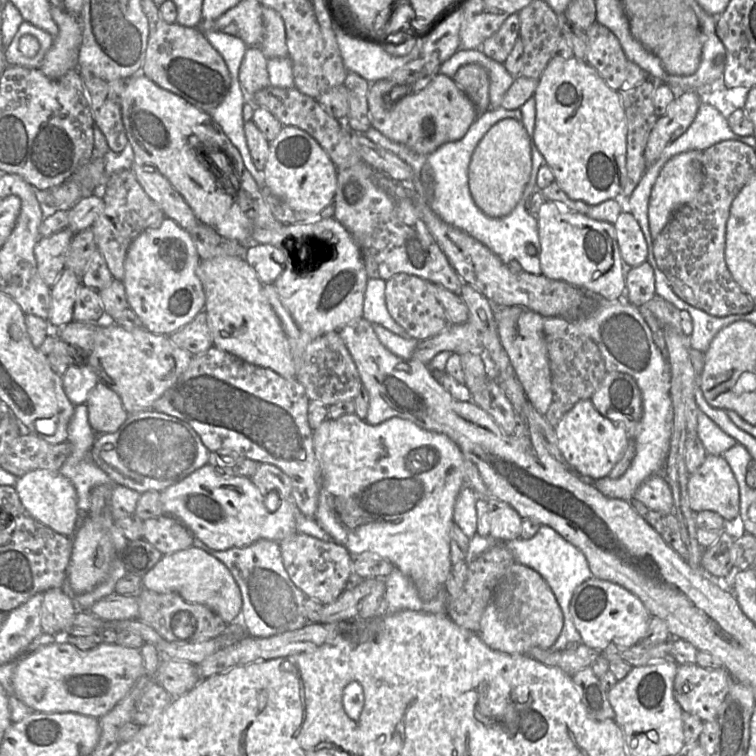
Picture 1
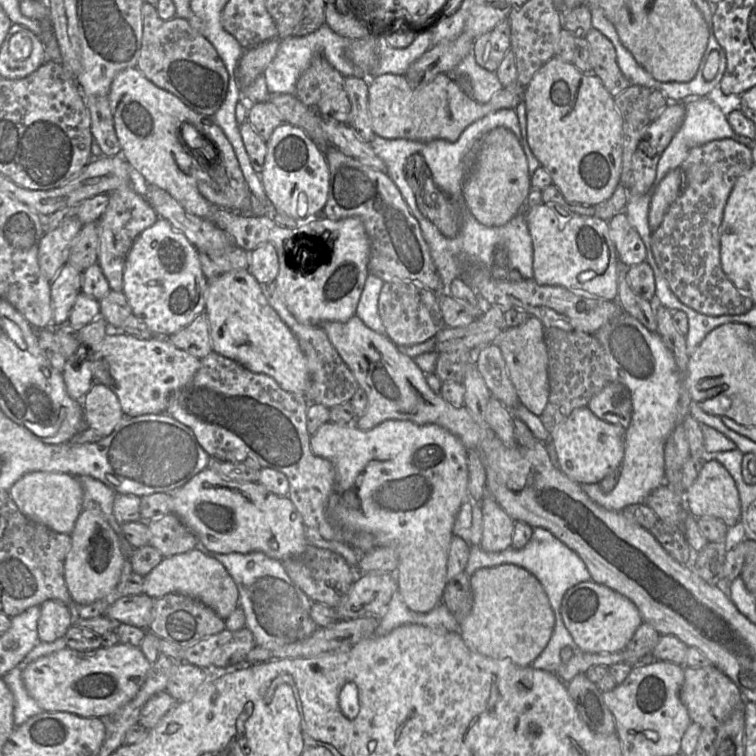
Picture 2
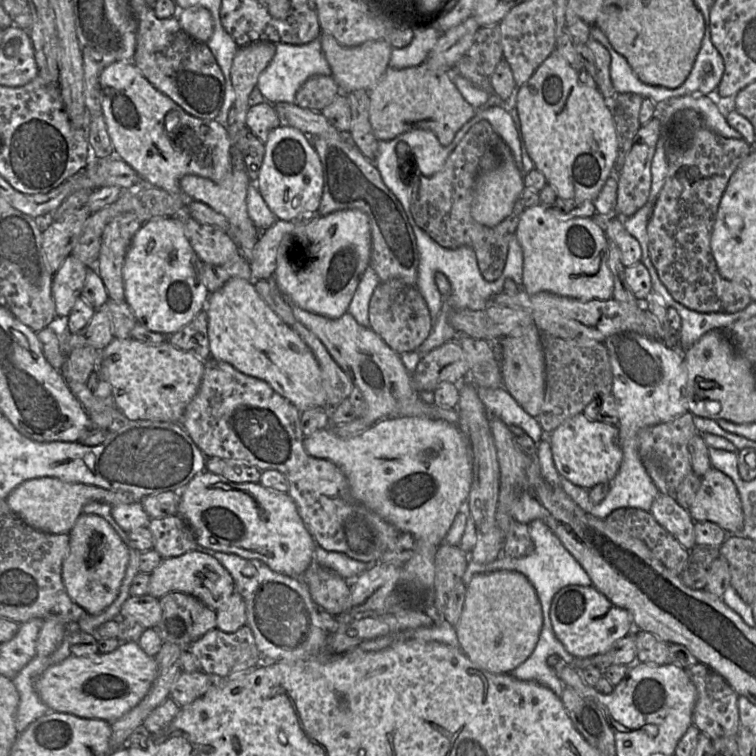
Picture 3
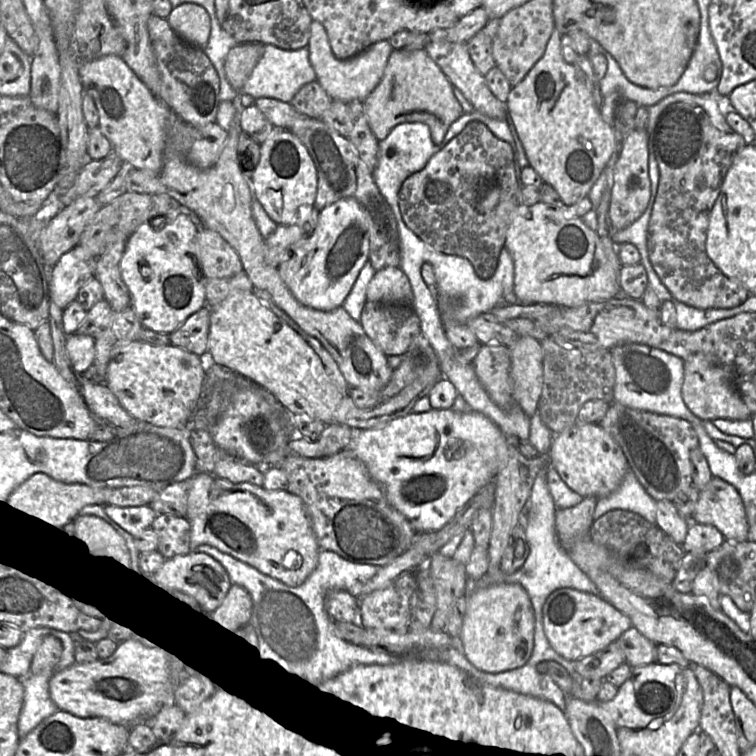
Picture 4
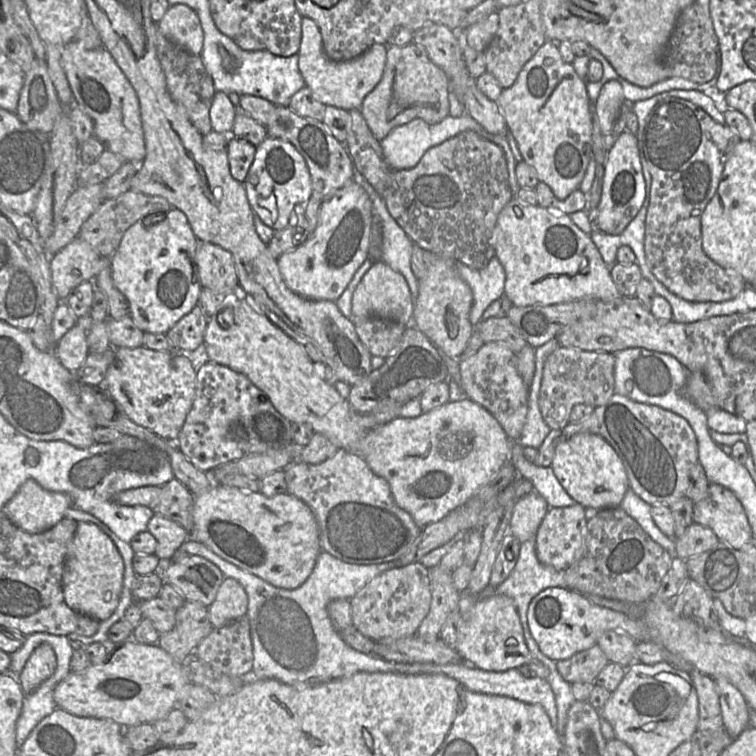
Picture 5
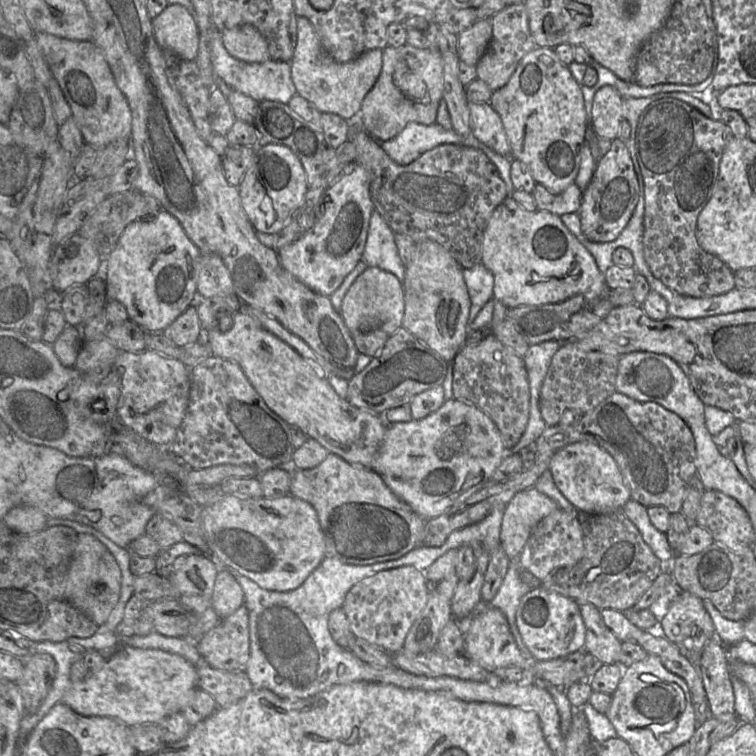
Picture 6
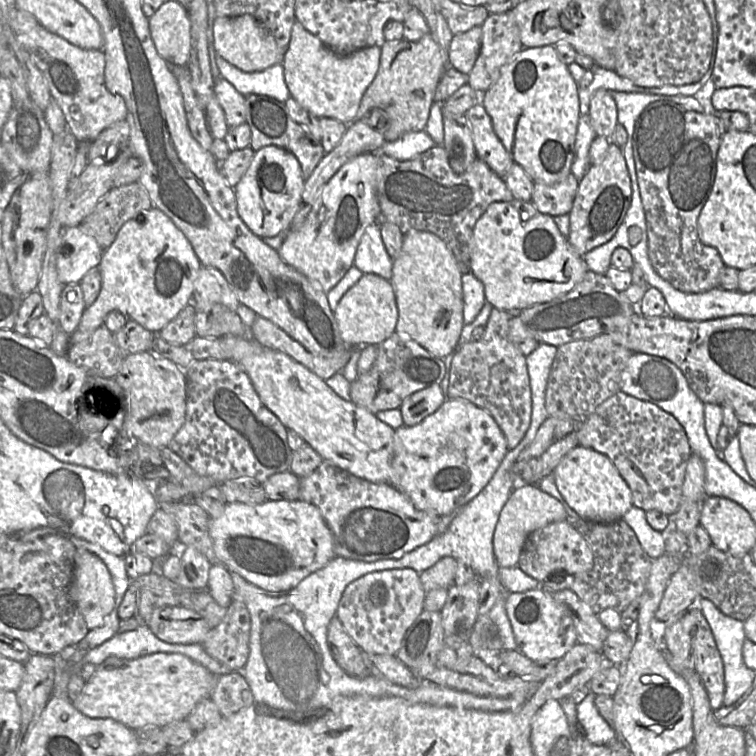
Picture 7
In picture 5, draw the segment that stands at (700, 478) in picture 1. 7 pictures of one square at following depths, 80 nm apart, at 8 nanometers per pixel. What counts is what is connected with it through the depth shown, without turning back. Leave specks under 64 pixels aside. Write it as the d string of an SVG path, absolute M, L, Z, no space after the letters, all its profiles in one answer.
M710 483L705 497L695 503L693 520L712 529L720 541L740 549L753 542L748 517L736 495Z

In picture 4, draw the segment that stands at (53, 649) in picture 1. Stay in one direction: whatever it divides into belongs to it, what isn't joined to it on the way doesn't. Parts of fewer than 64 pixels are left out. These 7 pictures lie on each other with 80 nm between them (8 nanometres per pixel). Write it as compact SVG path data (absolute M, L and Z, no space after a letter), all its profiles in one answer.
M136 638L116 643L115 652L105 659L74 663L53 674L49 693L59 710L76 717L103 718L132 727L151 720L164 706L173 703L175 682L163 651L144 647Z

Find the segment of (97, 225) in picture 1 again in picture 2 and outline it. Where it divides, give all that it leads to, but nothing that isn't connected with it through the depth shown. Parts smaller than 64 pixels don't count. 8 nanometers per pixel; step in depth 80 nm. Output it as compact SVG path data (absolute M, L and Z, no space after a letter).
M132 184L122 186L109 193L109 203L97 221L99 237L97 263L108 281L110 290L122 291L123 269L127 253L138 235L158 219L159 216L155 210Z

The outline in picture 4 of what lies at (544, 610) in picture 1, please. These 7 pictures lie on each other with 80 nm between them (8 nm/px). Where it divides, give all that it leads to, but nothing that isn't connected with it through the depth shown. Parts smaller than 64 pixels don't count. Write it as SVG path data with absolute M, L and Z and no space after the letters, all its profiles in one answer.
M499 584L475 590L467 598L458 642L466 659L477 669L500 673L524 666L534 647L535 615L520 584Z

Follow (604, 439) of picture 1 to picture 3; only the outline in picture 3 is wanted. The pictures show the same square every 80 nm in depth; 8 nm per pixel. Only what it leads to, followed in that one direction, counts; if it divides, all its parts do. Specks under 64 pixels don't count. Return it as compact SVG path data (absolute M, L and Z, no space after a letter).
M583 413L556 428L549 434L549 442L559 474L572 484L589 490L598 484L612 482L623 460L618 426L590 420Z

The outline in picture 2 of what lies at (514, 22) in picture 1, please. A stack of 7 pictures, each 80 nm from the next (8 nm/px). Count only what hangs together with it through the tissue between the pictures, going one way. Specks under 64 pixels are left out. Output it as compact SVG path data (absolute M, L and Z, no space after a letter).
M508 17L489 32L476 38L472 54L479 66L495 72L511 46L511 26Z

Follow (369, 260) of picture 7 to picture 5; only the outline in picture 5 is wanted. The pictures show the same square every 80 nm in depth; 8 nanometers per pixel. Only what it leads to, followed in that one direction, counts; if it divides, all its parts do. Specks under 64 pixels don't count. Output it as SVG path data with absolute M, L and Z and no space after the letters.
M365 184L365 188L372 202L372 216L377 214L381 219L382 248L380 261L403 275L408 283L411 295L415 298L418 293L418 279L411 269L411 254L414 243L391 217L383 199L367 184Z

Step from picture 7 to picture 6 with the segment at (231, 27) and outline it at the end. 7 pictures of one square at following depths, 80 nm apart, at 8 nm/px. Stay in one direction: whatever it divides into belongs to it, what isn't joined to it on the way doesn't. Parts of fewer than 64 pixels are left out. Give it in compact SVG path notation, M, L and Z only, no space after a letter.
M243 24L221 33L223 45L231 56L247 63L271 59L266 39L253 25Z

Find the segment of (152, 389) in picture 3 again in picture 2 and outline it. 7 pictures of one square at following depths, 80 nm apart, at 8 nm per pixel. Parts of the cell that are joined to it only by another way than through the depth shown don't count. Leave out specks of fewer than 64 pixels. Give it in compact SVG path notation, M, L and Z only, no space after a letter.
M110 330L89 359L94 380L115 393L124 416L130 417L165 413L170 395L184 387L194 377L200 366L200 359L178 349L167 338L155 336L151 339L140 339L119 330Z

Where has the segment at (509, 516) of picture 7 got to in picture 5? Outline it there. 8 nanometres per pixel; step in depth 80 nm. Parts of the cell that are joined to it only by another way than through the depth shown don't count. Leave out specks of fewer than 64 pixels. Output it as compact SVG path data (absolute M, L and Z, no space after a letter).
M532 491L515 504L510 523L510 534L522 544L535 534L550 510L547 501L536 491Z

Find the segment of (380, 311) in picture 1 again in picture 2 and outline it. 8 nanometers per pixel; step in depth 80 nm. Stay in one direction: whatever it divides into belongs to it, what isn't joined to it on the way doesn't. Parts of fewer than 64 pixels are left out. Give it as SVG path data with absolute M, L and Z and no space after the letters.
M369 273L361 292L355 315L370 329L384 334L385 329L378 313L378 297L384 284L380 278Z

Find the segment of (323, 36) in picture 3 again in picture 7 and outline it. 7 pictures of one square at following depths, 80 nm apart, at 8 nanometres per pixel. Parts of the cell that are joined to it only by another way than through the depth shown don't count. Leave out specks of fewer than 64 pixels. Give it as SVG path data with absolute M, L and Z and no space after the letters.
M296 20L281 63L291 98L319 119L323 117L332 118L348 126L356 119L361 99L377 74L380 56L381 47L378 46L365 47L348 55L336 54Z

